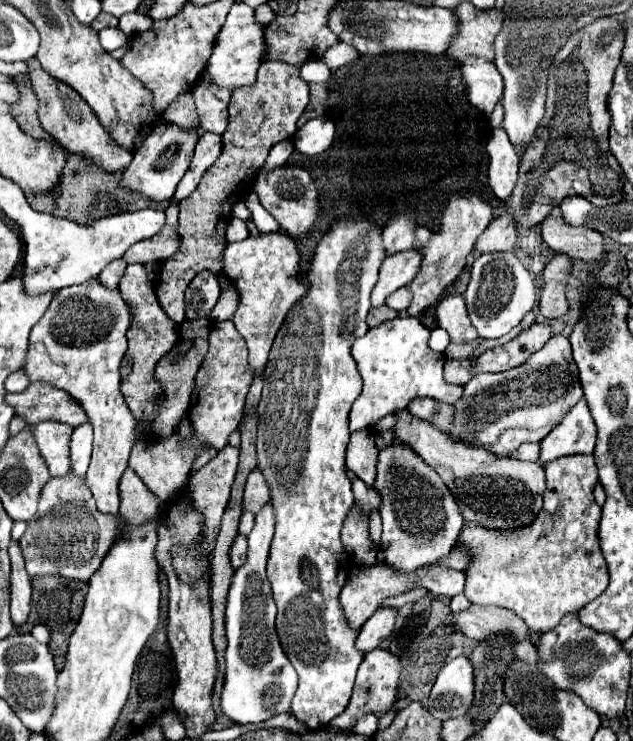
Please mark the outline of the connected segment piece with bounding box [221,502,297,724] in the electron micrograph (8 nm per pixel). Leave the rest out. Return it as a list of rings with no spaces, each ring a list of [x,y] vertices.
[[[271,502],[255,516],[255,528],[247,536],[249,552],[247,562],[235,570],[231,578],[225,628],[225,686],[221,692],[223,714],[237,724],[259,724],[275,714],[291,710],[291,698],[297,686],[297,672],[281,650],[275,632],[275,602],[271,584],[265,576],[269,546],[273,540],[275,514]]]

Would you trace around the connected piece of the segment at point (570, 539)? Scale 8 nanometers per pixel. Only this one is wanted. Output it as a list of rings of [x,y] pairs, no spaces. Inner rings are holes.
[[[573,454],[563,456],[553,462],[545,464],[547,474],[547,490],[545,490],[545,504],[539,512],[539,518],[525,530],[515,530],[511,534],[499,534],[499,530],[483,530],[481,526],[471,526],[467,522],[463,526],[461,542],[463,546],[471,546],[475,550],[475,562],[471,570],[467,570],[467,586],[465,596],[473,604],[493,604],[501,608],[513,610],[517,616],[523,618],[529,632],[543,632],[551,630],[561,622],[565,614],[579,612],[585,604],[595,600],[599,594],[605,592],[609,584],[609,572],[605,558],[599,548],[599,520],[601,520],[601,506],[593,498],[593,488],[597,486],[597,466],[593,456]]]

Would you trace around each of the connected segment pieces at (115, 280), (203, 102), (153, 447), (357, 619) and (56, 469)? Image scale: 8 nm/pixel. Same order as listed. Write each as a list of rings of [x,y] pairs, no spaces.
[[[117,258],[117,260],[109,262],[109,264],[101,270],[99,280],[101,280],[103,286],[107,286],[107,288],[117,288],[121,276],[125,274],[125,268],[127,268],[127,264],[125,264],[121,258]]]
[[[195,86],[191,94],[195,98],[201,128],[205,132],[222,135],[229,124],[227,106],[219,98],[215,98],[215,94],[207,86]]]
[[[175,432],[171,438],[163,440],[163,442],[155,442],[149,444],[145,440],[139,440],[133,446],[131,458],[129,458],[129,468],[133,468],[139,478],[147,484],[147,488],[161,498],[163,502],[167,502],[167,498],[173,498],[179,490],[183,490],[185,480],[187,480],[187,466],[191,466],[191,454],[179,454],[179,434]]]
[[[381,562],[361,570],[353,580],[349,578],[341,592],[341,610],[351,630],[361,626],[379,608],[383,598],[403,594],[411,574],[391,574]]]
[[[41,422],[33,426],[35,442],[41,450],[41,456],[45,458],[51,476],[65,474],[71,468],[71,434],[73,428],[67,424],[57,422]]]

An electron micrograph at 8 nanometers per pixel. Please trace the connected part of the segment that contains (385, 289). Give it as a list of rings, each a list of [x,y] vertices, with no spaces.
[[[415,248],[385,258],[379,268],[379,280],[371,292],[373,308],[383,306],[385,298],[395,290],[407,286],[407,282],[411,282],[411,278],[415,278],[417,272],[419,272],[419,252]]]

